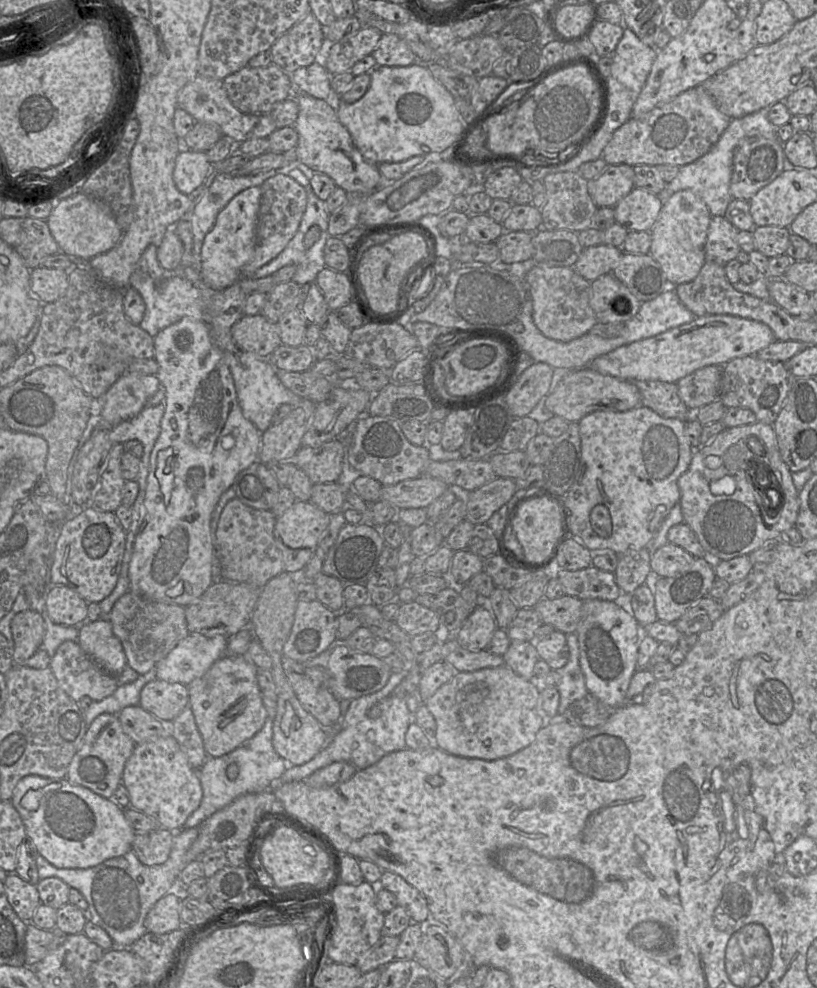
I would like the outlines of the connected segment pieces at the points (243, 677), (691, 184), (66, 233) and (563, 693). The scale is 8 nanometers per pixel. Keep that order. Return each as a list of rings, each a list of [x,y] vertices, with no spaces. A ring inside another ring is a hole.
[[[225,654],[215,661],[203,676],[195,678],[187,685],[189,706],[194,714],[208,756],[217,758],[232,752],[263,727],[267,718],[267,710],[257,682],[257,669],[246,655]]]
[[[762,108],[741,118],[731,119],[729,126],[722,133],[719,140],[705,155],[692,163],[680,166],[678,175],[670,183],[667,183],[665,189],[659,194],[663,202],[675,192],[689,189],[704,201],[712,216],[724,216],[728,205],[733,200],[730,192],[733,156],[740,141],[749,137],[778,140],[779,127],[770,122],[768,111],[769,108]]]
[[[82,191],[55,204],[46,221],[60,251],[80,261],[89,261],[111,250],[123,236],[123,231],[117,224],[109,206]]]
[[[575,632],[566,633],[566,644],[569,650],[568,662],[556,670],[560,675],[557,685],[560,694],[558,715],[563,715],[573,701],[581,699],[589,693],[579,664],[579,643]]]

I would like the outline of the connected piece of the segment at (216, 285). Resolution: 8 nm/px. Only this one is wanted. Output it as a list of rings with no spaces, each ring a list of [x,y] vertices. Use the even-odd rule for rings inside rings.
[[[261,186],[243,190],[219,212],[213,228],[204,239],[200,254],[200,275],[203,283],[215,290],[224,290],[242,277],[242,268],[252,259],[257,234]]]

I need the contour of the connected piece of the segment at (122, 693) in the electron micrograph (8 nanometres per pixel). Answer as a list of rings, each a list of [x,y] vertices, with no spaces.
[[[153,668],[146,674],[140,675],[134,682],[119,684],[110,696],[93,701],[87,710],[83,710],[88,727],[97,716],[103,713],[118,715],[127,706],[139,705],[142,688],[155,678],[156,669]]]

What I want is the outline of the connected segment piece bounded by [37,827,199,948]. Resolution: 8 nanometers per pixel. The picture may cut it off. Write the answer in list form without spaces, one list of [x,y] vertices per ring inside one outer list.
[[[198,827],[182,828],[175,832],[168,860],[153,866],[141,863],[133,849],[90,868],[57,868],[38,853],[38,875],[40,880],[57,877],[71,888],[77,889],[89,905],[86,912],[87,920],[104,929],[115,947],[129,948],[147,933],[144,921],[151,908],[167,893],[178,887],[180,873],[187,866],[184,865],[184,855],[198,834]]]

